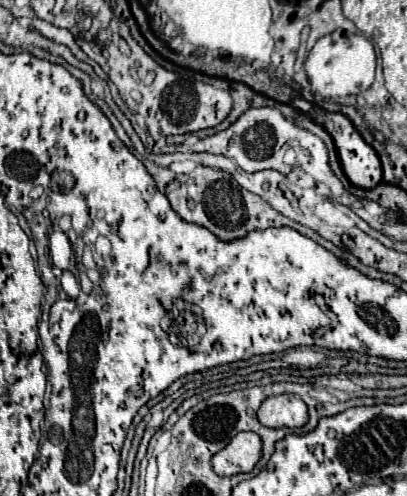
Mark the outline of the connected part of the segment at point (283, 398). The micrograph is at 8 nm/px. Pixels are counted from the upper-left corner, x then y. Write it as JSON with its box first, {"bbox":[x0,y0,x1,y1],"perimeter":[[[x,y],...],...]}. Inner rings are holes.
{"bbox":[258,394,308,428],"perimeter":[[[280,394],[270,396],[266,402],[262,402],[258,408],[258,420],[268,428],[298,428],[306,424],[308,410],[300,398],[292,394]]]}

